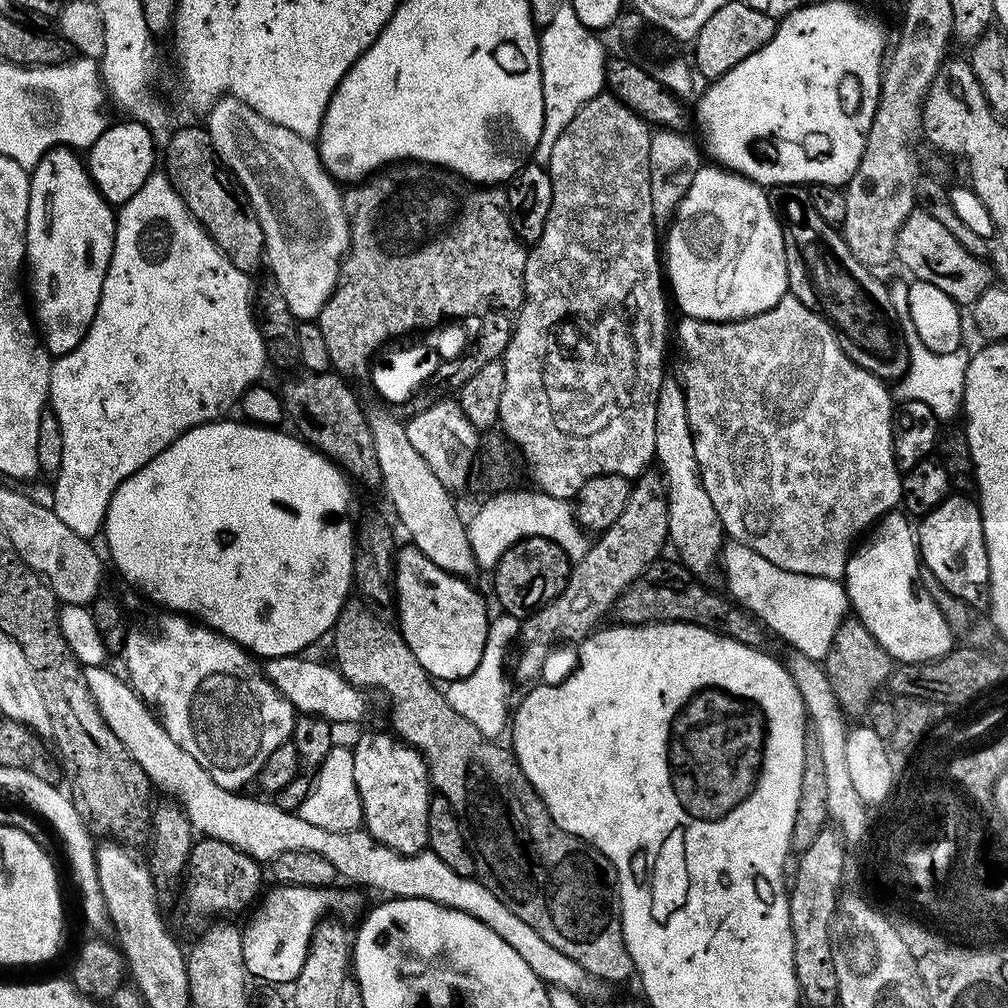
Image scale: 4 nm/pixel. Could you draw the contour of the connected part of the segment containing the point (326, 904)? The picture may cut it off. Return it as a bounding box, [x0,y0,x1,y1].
[243,883,362,985]

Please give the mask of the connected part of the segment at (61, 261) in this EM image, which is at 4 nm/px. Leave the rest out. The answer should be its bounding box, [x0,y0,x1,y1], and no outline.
[26,146,117,357]

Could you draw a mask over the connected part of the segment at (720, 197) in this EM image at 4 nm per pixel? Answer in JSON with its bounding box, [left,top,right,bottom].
[662,166,789,320]

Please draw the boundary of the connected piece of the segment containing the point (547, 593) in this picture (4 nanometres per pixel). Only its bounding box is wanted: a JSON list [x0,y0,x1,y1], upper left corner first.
[491,536,570,618]

